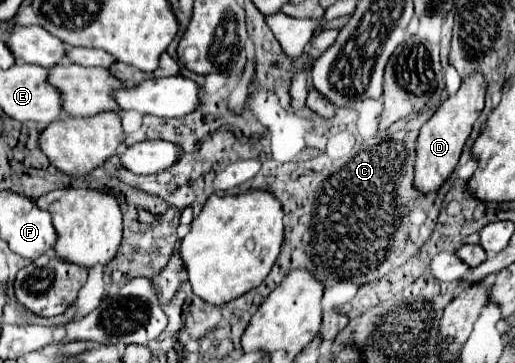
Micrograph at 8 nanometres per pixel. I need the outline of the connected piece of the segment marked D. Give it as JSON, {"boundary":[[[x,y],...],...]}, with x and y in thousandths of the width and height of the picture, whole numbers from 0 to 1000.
{"boundary":[[[917,201],[897,223],[889,256],[870,267],[850,295],[850,306],[819,344],[808,405],[808,521],[816,532],[835,532],[854,521],[854,510],[882,471],[897,405],[917,361],[917,344],[924,339],[924,328],[940,300],[940,267],[944,267],[944,218],[936,201]]]}

